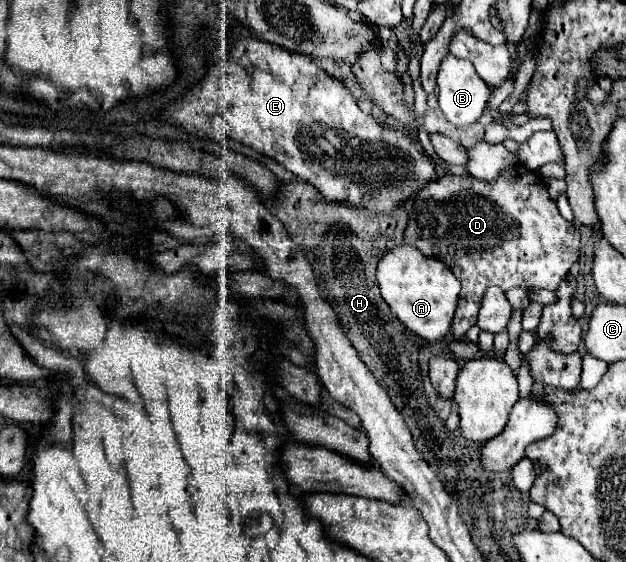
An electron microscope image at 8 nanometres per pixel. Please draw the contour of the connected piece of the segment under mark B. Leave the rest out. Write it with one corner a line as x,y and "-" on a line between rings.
448,55
438,71
438,105
446,119
456,127
468,127
476,123
486,109
486,101
490,97
490,87
476,75
476,69
470,61
458,59
454,55

